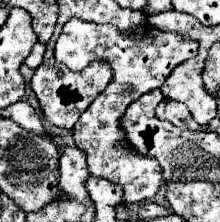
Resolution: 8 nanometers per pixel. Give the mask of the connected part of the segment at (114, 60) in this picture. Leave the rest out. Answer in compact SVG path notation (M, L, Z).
M77 17L65 23L55 43L55 59L72 71L79 72L97 59L105 59L113 67L113 81L103 91L103 95L99 95L79 117L73 127L73 139L75 145L87 155L89 173L93 177L103 177L111 183L121 185L125 191L125 203L143 203L151 199L165 183L165 179L161 175L157 159L135 153L135 149L123 141L125 135L119 129L119 119L133 101L137 101L147 91L159 89L171 71L179 63L193 59L197 51L199 45L193 39L175 33L163 33L147 23L141 23L137 29L133 29L133 35L125 35L117 27L87 23Z

